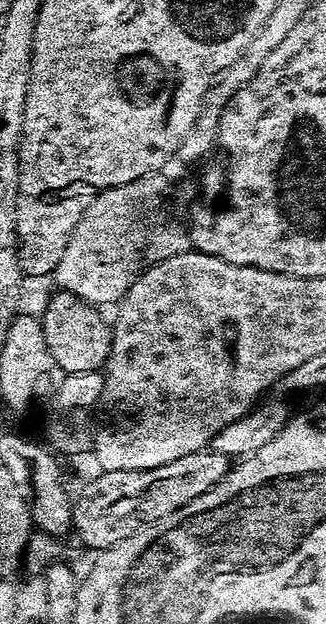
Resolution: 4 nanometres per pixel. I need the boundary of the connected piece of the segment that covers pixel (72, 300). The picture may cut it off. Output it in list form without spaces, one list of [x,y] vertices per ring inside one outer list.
[[[60,289],[54,292],[45,307],[45,315],[40,316],[40,321],[47,349],[51,357],[55,357],[58,372],[74,375],[101,371],[111,353],[113,328],[110,320],[104,319],[96,306],[80,299],[75,293]]]

